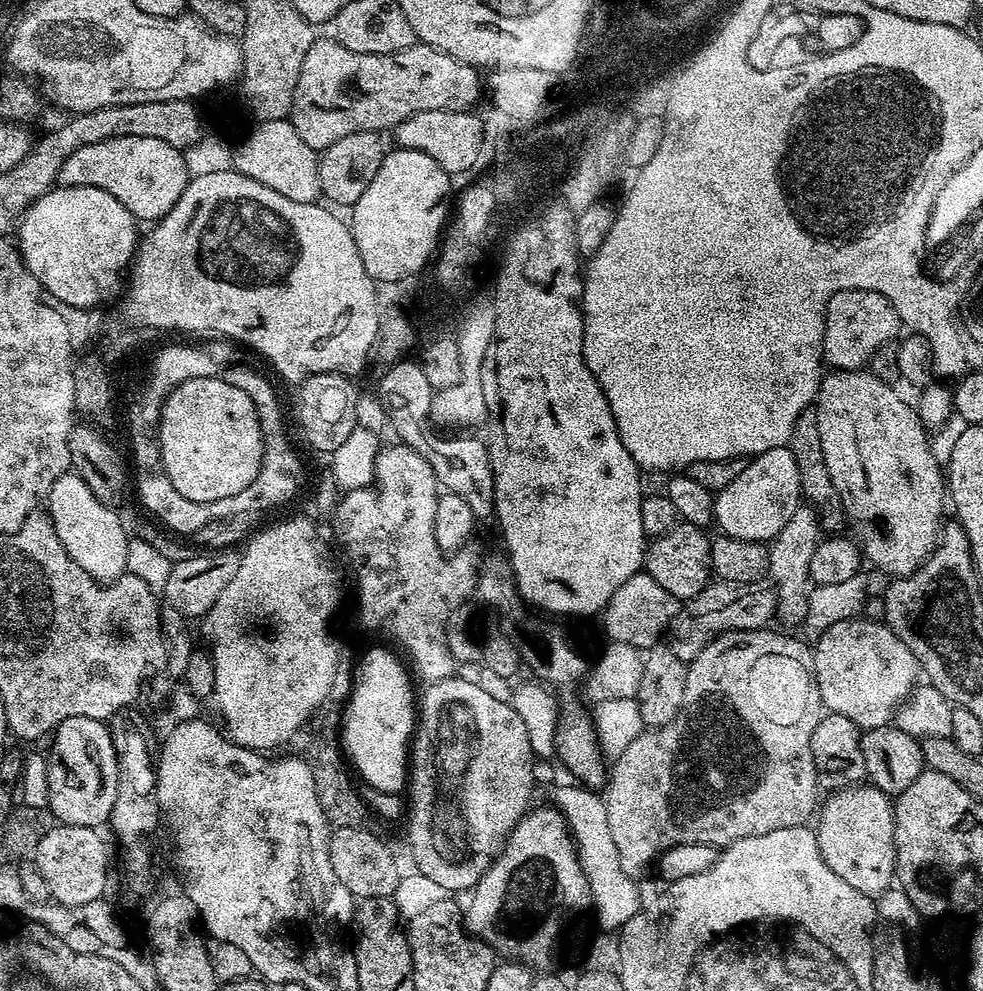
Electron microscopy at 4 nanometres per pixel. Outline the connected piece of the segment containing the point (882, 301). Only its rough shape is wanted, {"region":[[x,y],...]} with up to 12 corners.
{"region":[[842,290],[824,312],[823,359],[863,369],[901,335],[881,292]]}

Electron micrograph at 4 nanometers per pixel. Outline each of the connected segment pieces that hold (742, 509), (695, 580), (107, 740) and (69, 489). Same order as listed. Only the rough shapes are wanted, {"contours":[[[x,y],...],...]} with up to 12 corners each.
{"contours":[[[791,448],[751,457],[715,493],[734,540],[771,541],[802,504]],[[677,522],[643,571],[678,602],[713,579],[712,540]],[[108,725],[51,733],[47,807],[61,824],[109,823],[120,763]],[[65,474],[46,511],[66,554],[100,584],[128,572],[115,507]]]}

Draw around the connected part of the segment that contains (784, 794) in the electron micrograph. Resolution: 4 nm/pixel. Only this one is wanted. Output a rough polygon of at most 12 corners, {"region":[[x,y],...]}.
{"region":[[725,632],[615,757],[622,870],[817,811],[804,644]]}

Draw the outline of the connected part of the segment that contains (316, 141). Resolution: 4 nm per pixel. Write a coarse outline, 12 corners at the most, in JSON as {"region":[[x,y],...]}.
{"region":[[316,38],[290,119],[320,154],[422,110],[473,111],[481,73],[417,42]]}

